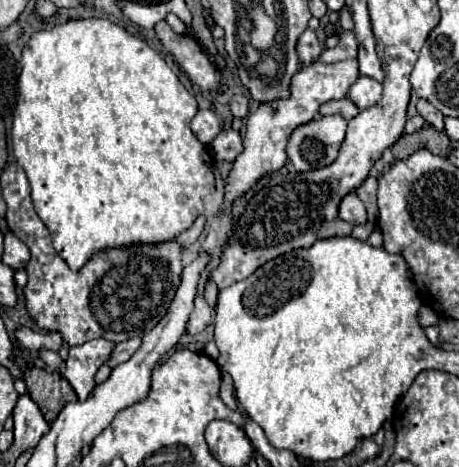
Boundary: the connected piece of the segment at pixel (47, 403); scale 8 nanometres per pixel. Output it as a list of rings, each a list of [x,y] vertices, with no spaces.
[[[29,367],[25,371],[25,383],[27,393],[31,395],[31,399],[35,399],[43,417],[51,423],[65,405],[63,377],[57,371]]]

